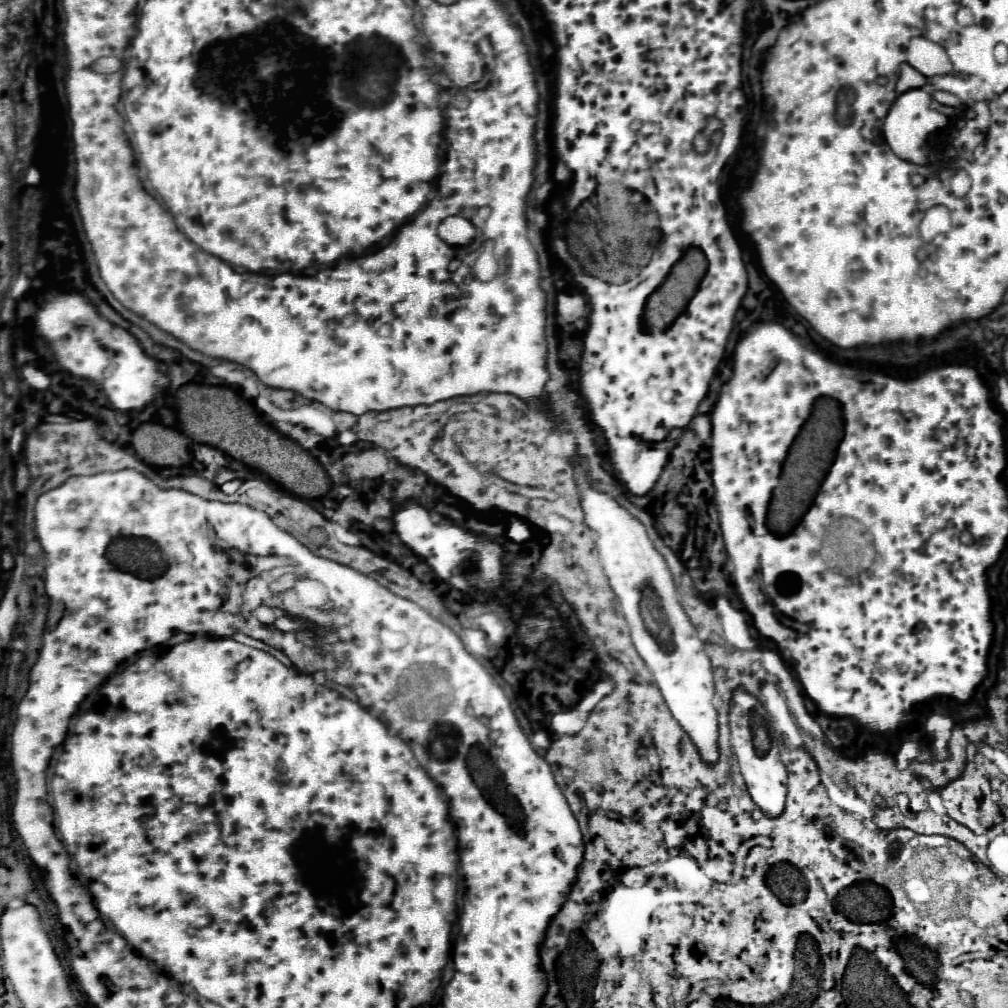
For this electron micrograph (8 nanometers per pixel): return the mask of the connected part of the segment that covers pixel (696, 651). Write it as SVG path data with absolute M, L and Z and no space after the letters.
M576 465L576 485L578 485L584 515L586 515L586 525L598 533L596 547L598 547L602 567L604 567L608 579L610 579L610 587L614 589L614 593L618 595L618 599L622 603L622 613L628 621L632 641L634 641L642 661L648 665L650 673L654 675L656 685L658 685L668 709L672 711L674 719L680 723L680 727L688 733L690 741L698 749L700 759L706 765L718 763L718 755L720 755L718 753L718 711L712 703L712 699L714 699L714 675L712 675L710 657L706 655L704 643L698 639L694 625L690 623L690 619L686 617L686 613L682 611L682 607L678 603L676 589L674 589L672 575L668 571L666 561L652 547L642 523L638 519L634 519L624 507L620 507L612 497L608 497L606 493L598 491L596 487L592 487L588 483L582 465Z

